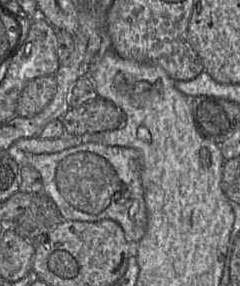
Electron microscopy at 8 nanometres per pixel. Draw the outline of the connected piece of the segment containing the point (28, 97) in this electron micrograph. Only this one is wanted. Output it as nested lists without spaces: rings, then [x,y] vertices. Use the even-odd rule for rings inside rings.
[[[41,76],[31,80],[17,100],[16,115],[32,117],[40,113],[52,100],[57,88],[54,76]]]

